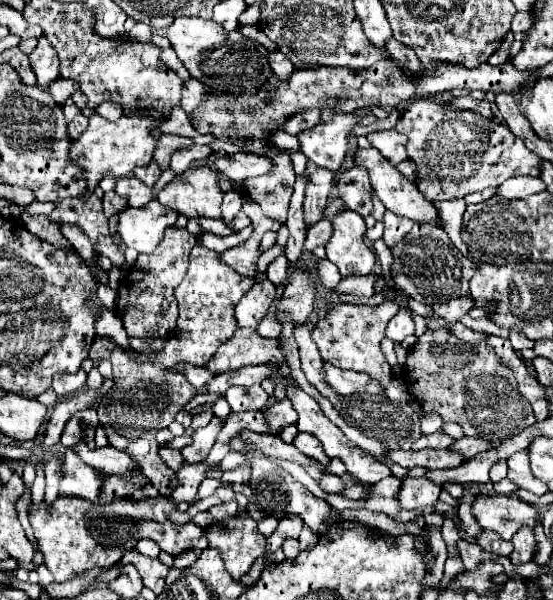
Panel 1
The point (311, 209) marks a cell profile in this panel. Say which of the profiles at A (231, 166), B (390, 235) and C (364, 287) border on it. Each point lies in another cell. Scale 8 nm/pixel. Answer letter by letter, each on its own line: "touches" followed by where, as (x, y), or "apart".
A: apart
B: apart
C: apart

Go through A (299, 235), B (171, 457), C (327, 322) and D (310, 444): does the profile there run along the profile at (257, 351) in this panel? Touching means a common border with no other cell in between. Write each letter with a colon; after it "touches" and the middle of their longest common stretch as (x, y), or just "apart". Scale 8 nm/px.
A: apart
B: apart
C: apart
D: apart

